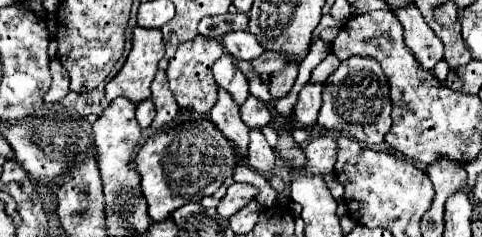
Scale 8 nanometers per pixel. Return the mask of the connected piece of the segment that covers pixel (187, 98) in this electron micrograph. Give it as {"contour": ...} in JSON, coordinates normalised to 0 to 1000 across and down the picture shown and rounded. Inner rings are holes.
{"contour":[[[417,143],[405,169],[380,177],[367,203],[363,236],[351,262],[346,329],[351,329],[351,371],[376,456],[429,489],[429,380],[450,380],[450,354],[438,321],[438,270],[446,270],[446,253],[454,253],[454,236],[463,236],[463,228],[467,228],[467,211],[463,211],[459,177],[450,177],[446,160],[425,160]]]}

